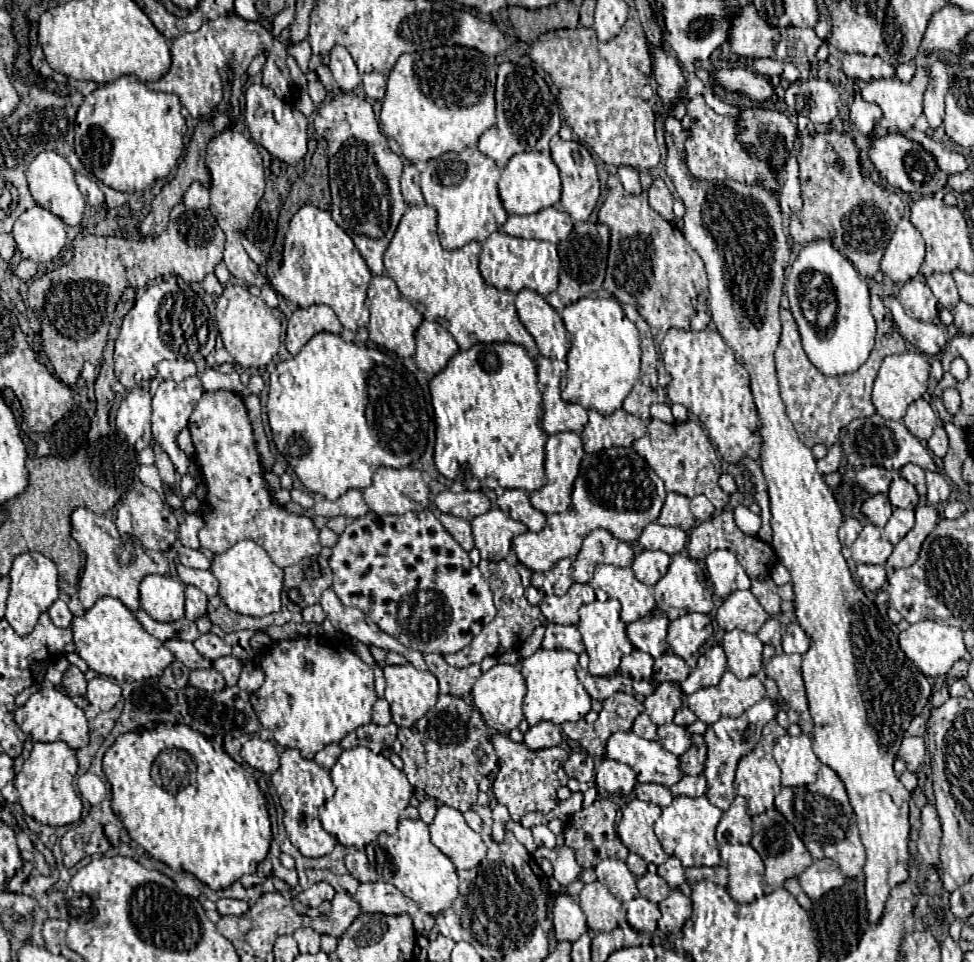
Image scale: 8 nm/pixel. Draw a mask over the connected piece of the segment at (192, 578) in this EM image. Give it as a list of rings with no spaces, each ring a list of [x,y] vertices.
[[[178,563],[178,577],[180,581],[184,581],[186,585],[194,585],[200,591],[204,591],[208,597],[218,595],[218,579],[210,573],[210,571],[202,571],[202,569],[190,569],[184,567],[182,563]]]

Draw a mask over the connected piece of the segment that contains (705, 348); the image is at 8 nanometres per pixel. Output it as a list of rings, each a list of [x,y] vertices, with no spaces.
[[[712,327],[702,331],[670,329],[666,335],[668,337],[664,337],[660,343],[660,353],[664,367],[672,377],[666,389],[668,399],[684,405],[702,421],[710,441],[718,447],[726,463],[738,465],[744,457],[758,461],[762,447],[758,429],[762,423],[750,391],[750,375],[734,359],[732,349]]]

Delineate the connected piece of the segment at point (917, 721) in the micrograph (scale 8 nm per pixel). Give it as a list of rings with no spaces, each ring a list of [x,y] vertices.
[[[918,715],[918,717],[912,719],[912,723],[908,727],[908,735],[916,735],[916,737],[926,735],[926,719],[922,715]]]

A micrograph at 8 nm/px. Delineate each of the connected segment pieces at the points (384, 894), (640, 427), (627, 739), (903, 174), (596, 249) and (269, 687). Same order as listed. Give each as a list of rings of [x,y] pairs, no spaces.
[[[384,881],[362,883],[352,897],[358,901],[364,913],[384,913],[384,915],[408,913],[420,935],[428,935],[430,929],[434,927],[434,917],[424,913],[412,899],[402,895],[390,883],[384,883]]]
[[[624,409],[604,417],[596,411],[588,411],[588,425],[582,431],[582,443],[586,454],[592,455],[614,447],[630,447],[638,437],[646,433],[646,423],[640,417],[626,413]]]
[[[612,733],[606,741],[606,757],[630,765],[640,783],[674,785],[682,777],[680,757],[668,753],[658,741],[648,741],[630,733]]]
[[[890,133],[884,139],[874,139],[870,147],[870,161],[878,169],[878,173],[896,189],[906,191],[906,193],[918,193],[918,195],[934,195],[936,191],[944,189],[948,183],[946,173],[942,173],[934,161],[932,153],[926,153],[922,145],[916,141],[900,135],[900,133]]]
[[[584,221],[584,223],[576,223],[570,237],[566,241],[558,243],[558,255],[562,259],[562,269],[560,269],[562,277],[560,277],[558,289],[554,293],[546,295],[546,301],[558,313],[562,313],[562,309],[566,305],[602,289],[602,281],[604,281],[604,273],[606,273],[606,259],[608,259],[608,241],[610,241],[608,225]]]
[[[325,636],[298,637],[274,641],[260,659],[264,683],[258,691],[250,693],[250,703],[256,711],[262,727],[274,733],[274,741],[282,747],[300,749],[302,759],[314,759],[314,755],[330,743],[340,743],[350,731],[370,723],[372,705],[378,699],[374,693],[374,671],[356,653],[344,644],[334,642]]]

